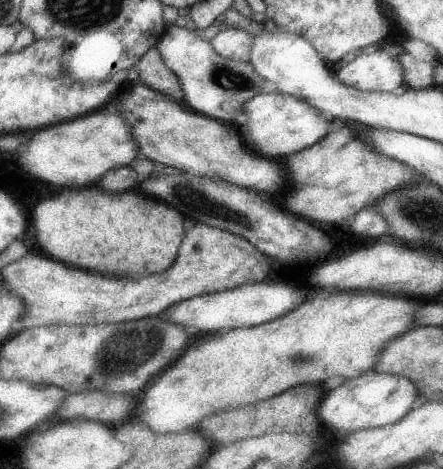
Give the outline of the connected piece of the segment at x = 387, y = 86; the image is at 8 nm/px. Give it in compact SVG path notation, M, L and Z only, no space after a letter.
M380 47L373 54L360 54L355 60L334 70L333 76L341 84L361 92L391 93L403 83L403 68L396 57L389 56Z

